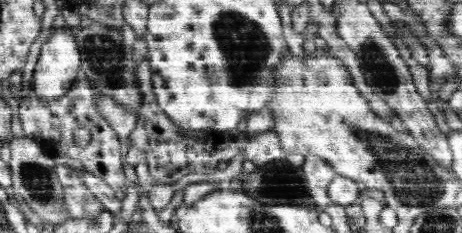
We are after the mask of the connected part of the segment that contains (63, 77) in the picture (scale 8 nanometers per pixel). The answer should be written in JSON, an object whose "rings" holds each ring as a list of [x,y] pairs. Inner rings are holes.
{"rings":[[[70,25],[58,28],[41,47],[41,54],[33,71],[33,91],[42,104],[59,101],[76,80],[76,72],[81,67],[80,50],[74,36],[76,28],[78,26]]]}

